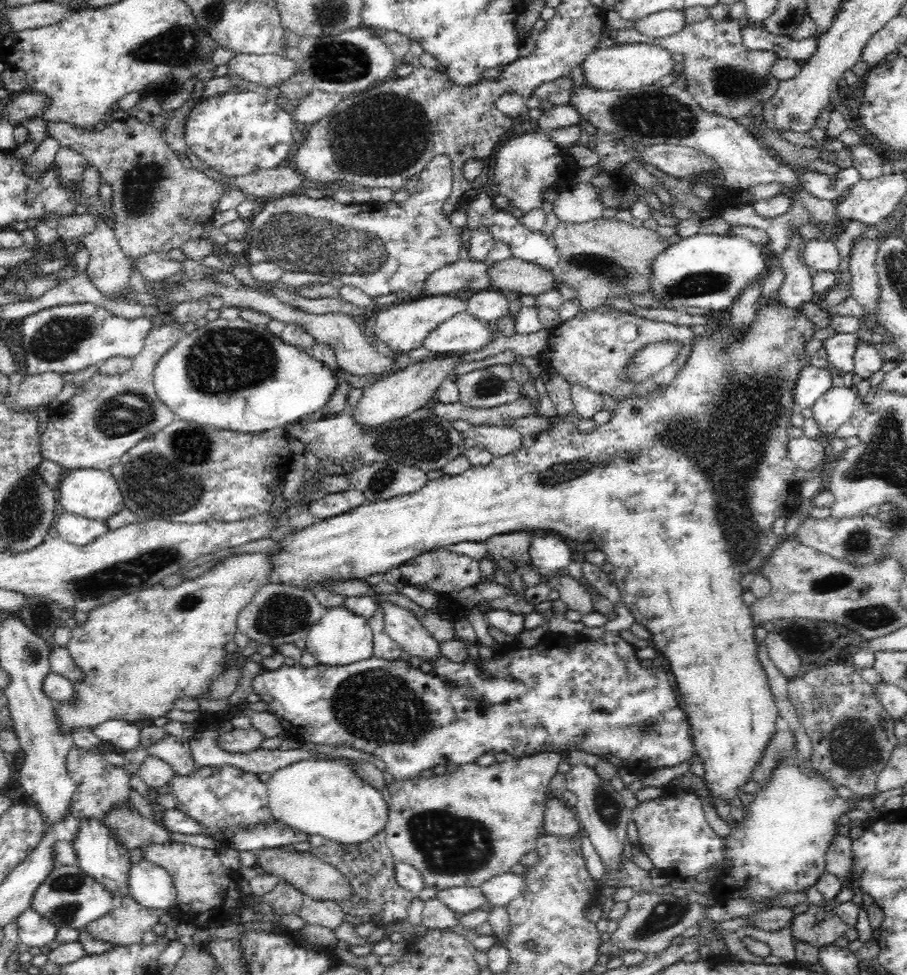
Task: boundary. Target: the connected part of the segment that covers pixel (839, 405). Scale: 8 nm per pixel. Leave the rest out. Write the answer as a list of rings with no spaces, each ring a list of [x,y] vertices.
[[[832,386],[829,389],[811,406],[820,434],[826,434],[828,437],[852,418],[859,404],[854,387]]]

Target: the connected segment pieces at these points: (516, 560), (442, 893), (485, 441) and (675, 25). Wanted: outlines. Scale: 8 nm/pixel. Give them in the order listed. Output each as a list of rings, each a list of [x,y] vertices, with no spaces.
[[[510,531],[507,535],[491,536],[485,543],[488,552],[496,559],[505,558],[517,567],[523,567],[532,564],[529,553],[532,539],[532,533]]]
[[[480,887],[446,888],[438,890],[436,897],[459,916],[480,909],[483,904],[486,904],[486,897],[482,895]]]
[[[468,425],[469,430],[464,437],[473,438],[476,444],[483,446],[493,456],[504,456],[516,452],[522,444],[522,434],[513,427],[504,425]]]
[[[662,11],[638,19],[633,28],[644,36],[666,38],[675,35],[686,24],[683,11]]]

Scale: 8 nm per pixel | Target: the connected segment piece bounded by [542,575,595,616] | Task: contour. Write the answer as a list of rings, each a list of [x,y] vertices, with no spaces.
[[[552,575],[551,578],[542,579],[550,585],[552,590],[559,593],[559,600],[566,604],[567,609],[578,611],[582,616],[595,612],[593,593],[570,575]]]

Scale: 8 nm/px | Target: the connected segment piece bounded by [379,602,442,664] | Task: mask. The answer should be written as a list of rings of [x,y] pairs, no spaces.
[[[382,602],[379,606],[384,611],[386,633],[404,651],[412,657],[420,657],[423,662],[431,660],[433,664],[442,658],[440,643],[418,622],[412,611],[400,608],[392,602]]]

